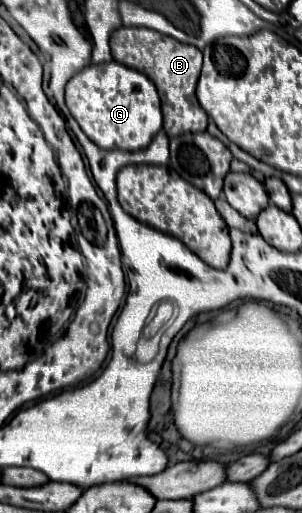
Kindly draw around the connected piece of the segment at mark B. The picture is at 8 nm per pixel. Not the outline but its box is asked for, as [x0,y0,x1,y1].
[110,27,208,137]

